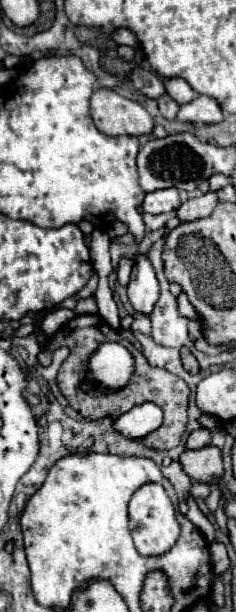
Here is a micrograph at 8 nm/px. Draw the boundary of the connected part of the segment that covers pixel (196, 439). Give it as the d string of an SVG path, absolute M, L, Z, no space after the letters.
M200 428L200 430L194 430L188 440L186 440L186 448L188 450L198 450L198 448L204 448L210 444L210 430L206 428Z

